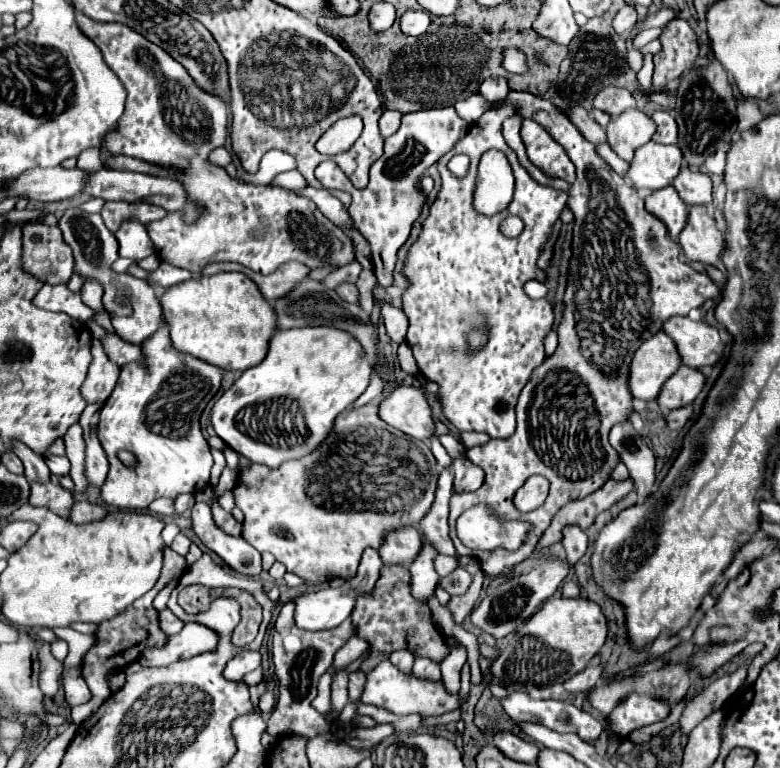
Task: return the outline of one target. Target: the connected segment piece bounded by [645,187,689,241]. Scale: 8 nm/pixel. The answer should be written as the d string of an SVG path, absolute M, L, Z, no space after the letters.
M663 187L655 191L651 197L645 199L647 211L657 215L669 229L669 237L677 241L679 233L683 231L687 217L689 217L689 207L685 201L679 197L675 187Z

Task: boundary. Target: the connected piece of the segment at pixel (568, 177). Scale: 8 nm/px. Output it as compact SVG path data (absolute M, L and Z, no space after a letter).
M522 118L520 135L531 163L541 167L551 177L561 177L570 185L574 183L576 173L571 159L540 124L532 119Z

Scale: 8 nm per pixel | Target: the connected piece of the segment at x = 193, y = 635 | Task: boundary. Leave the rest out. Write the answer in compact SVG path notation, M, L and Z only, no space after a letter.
M187 623L181 633L171 635L165 647L149 647L141 653L139 663L143 667L167 667L179 659L189 659L217 647L217 635L205 625Z

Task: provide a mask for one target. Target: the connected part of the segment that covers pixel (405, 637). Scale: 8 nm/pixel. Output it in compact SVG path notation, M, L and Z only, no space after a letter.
M383 567L377 587L369 595L357 599L351 621L355 627L355 635L369 643L369 655L363 659L363 663L359 667L363 673L373 671L373 667L379 661L389 659L389 655L399 649L411 651L413 657L425 655L427 659L433 659L435 663L441 663L441 659L445 659L445 655L449 653L449 647L447 647L443 635L431 621L429 607L425 607L425 603L417 603L413 599L409 581L411 581L409 569Z

